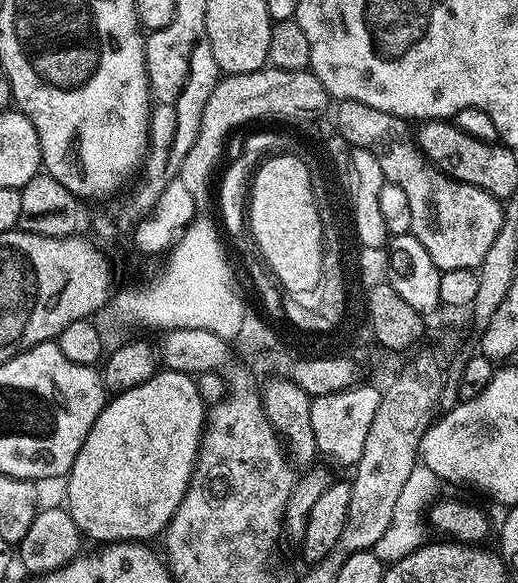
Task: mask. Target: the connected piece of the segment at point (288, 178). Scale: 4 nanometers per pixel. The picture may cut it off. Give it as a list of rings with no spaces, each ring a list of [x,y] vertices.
[[[277,159],[261,171],[248,200],[247,227],[253,230],[260,258],[289,293],[309,293],[318,273],[318,225],[308,190],[308,176],[296,159]]]

